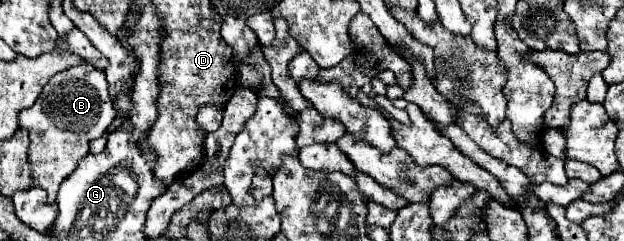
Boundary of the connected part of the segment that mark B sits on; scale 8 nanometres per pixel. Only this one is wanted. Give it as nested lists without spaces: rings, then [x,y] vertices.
[[[88,63],[70,67],[70,69],[54,75],[44,85],[44,91],[40,93],[38,101],[32,107],[28,107],[28,109],[24,109],[20,113],[20,127],[30,131],[30,151],[28,151],[28,157],[30,157],[32,179],[36,181],[36,185],[40,185],[42,189],[48,191],[48,201],[56,199],[56,191],[58,191],[60,183],[68,175],[72,175],[72,171],[76,169],[78,161],[88,155],[90,139],[102,137],[106,127],[114,121],[114,117],[116,117],[116,109],[112,105],[112,99],[108,97],[108,83],[106,83],[104,71],[94,67],[94,65],[88,65]]]

